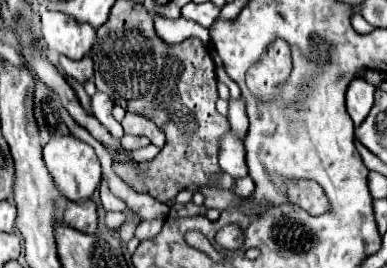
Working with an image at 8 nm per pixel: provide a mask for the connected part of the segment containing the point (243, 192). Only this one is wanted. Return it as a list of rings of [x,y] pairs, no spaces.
[[[250,176],[234,180],[234,190],[232,190],[232,192],[234,192],[236,196],[246,198],[246,196],[248,196],[252,190],[254,190],[254,182],[252,182],[252,178],[250,178]]]

